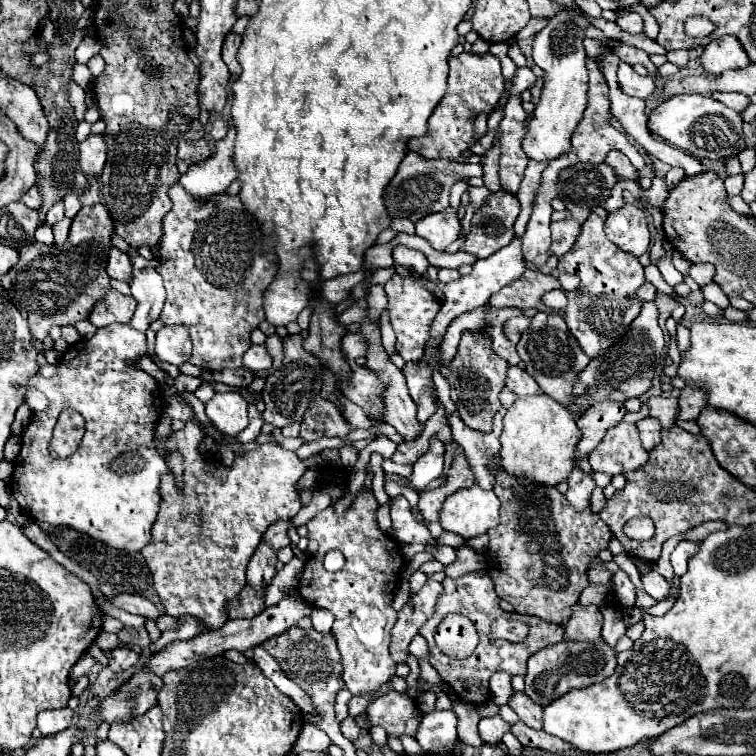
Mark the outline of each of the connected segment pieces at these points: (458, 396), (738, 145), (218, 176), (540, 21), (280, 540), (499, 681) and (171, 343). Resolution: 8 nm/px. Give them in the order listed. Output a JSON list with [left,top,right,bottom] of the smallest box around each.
[[442,330,508,432],[646,94,746,160],[180,124,236,198],[516,18,550,40],[264,520,292,550],[490,672,514,706],[156,328,192,364]]

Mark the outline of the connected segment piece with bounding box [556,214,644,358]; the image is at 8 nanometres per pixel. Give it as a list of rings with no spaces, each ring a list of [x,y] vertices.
[[[590,214],[588,220],[584,220],[584,224],[580,228],[580,238],[572,246],[572,250],[566,252],[558,260],[558,272],[572,272],[572,274],[580,276],[580,286],[576,290],[572,290],[572,292],[564,292],[566,298],[568,298],[568,306],[564,310],[556,310],[556,312],[560,316],[564,316],[570,332],[580,342],[582,350],[590,358],[596,358],[600,352],[604,352],[606,348],[610,348],[614,344],[614,336],[622,336],[628,330],[628,326],[632,324],[632,320],[638,316],[638,312],[642,308],[642,302],[636,296],[636,288],[640,288],[644,284],[644,268],[636,260],[636,256],[620,252],[606,238],[606,234],[604,234],[604,218],[598,216],[598,214]]]

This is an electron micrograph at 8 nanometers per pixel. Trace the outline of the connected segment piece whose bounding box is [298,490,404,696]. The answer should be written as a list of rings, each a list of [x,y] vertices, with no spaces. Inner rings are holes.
[[[362,490],[346,514],[338,516],[330,506],[314,520],[310,520],[306,524],[308,538],[316,540],[320,548],[306,562],[298,584],[300,596],[308,604],[326,608],[334,614],[336,622],[332,634],[342,654],[342,680],[354,696],[376,692],[396,672],[396,664],[388,654],[388,644],[390,630],[396,624],[392,598],[398,586],[398,574],[402,572],[404,558],[398,544],[376,526],[376,510],[378,504],[372,492]],[[332,548],[338,548],[346,556],[346,566],[334,574],[326,572],[322,566],[324,554]]]

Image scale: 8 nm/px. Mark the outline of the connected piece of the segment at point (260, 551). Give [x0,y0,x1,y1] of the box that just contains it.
[246,540,276,590]

